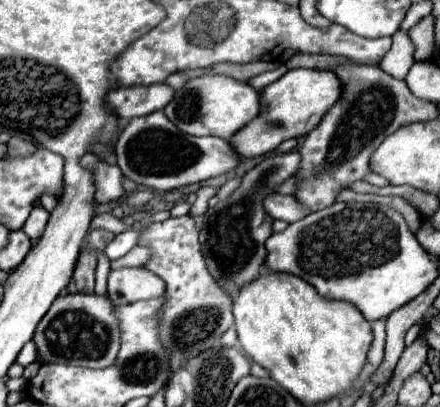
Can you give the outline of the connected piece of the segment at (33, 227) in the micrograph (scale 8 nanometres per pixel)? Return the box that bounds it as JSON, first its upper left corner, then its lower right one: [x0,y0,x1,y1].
[22,204,50,240]

